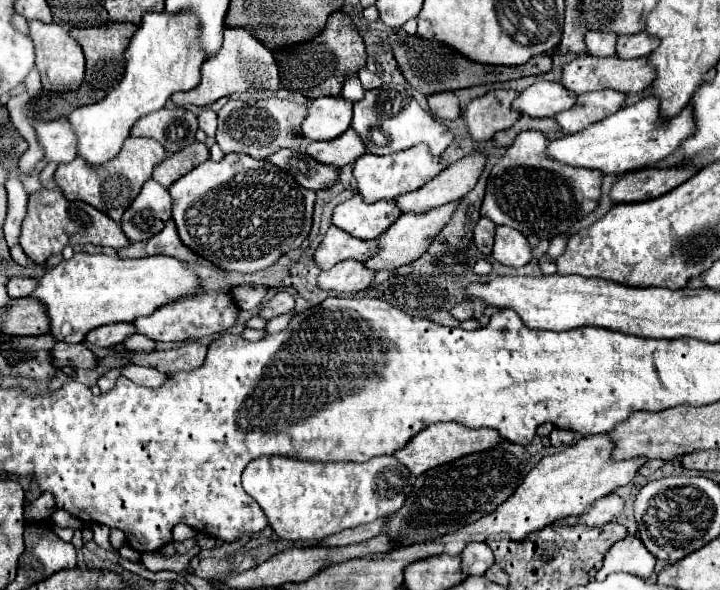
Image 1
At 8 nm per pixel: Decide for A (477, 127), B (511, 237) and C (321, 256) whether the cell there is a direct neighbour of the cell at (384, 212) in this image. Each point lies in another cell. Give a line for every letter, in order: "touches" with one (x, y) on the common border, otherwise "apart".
A: apart
B: apart
C: touches (352, 235)

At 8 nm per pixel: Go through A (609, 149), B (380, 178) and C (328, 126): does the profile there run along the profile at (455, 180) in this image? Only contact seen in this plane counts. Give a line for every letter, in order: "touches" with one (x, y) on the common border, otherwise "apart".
A: apart
B: touches (423, 185)
C: apart

